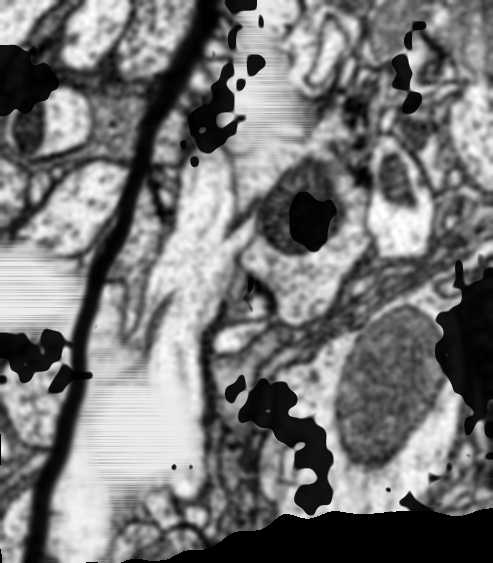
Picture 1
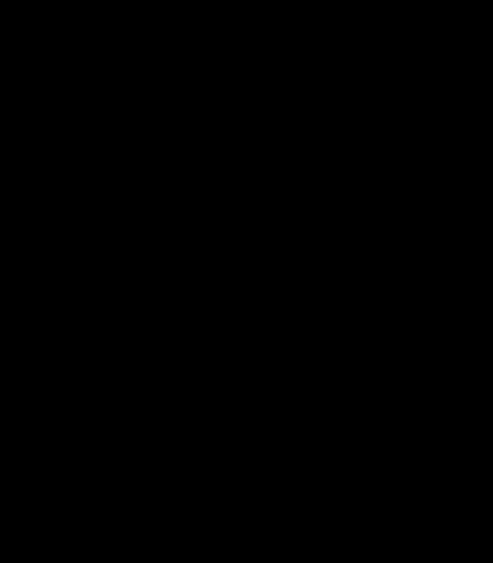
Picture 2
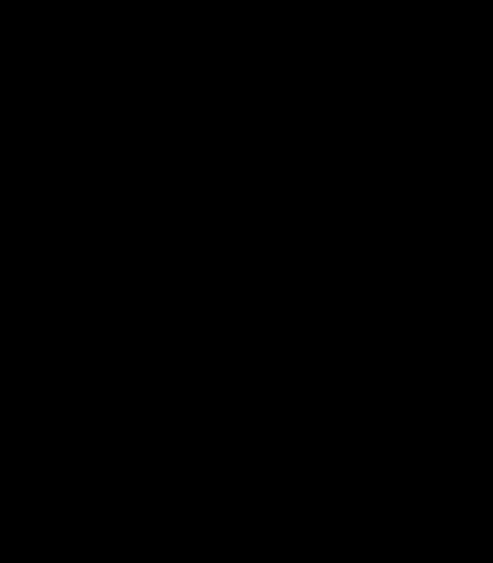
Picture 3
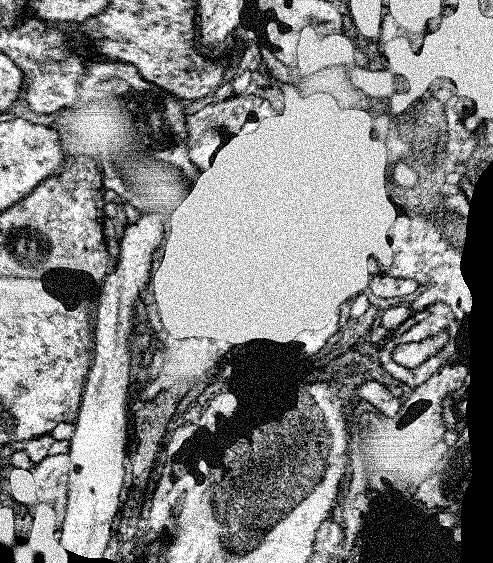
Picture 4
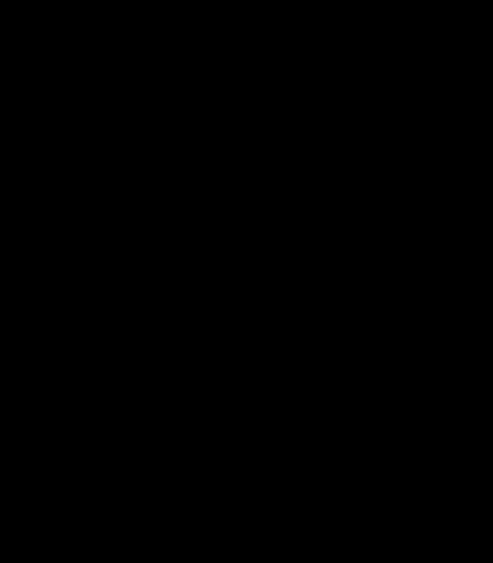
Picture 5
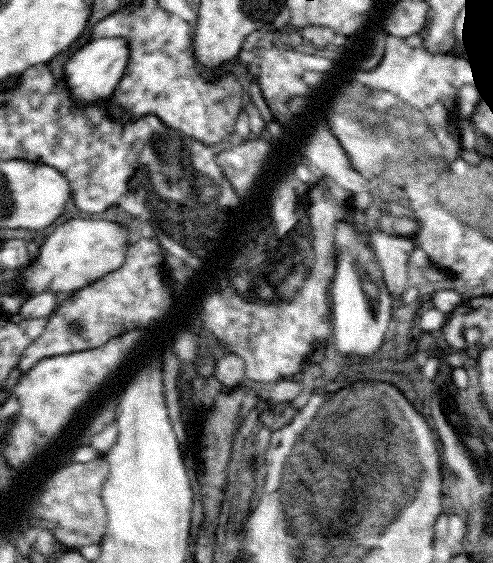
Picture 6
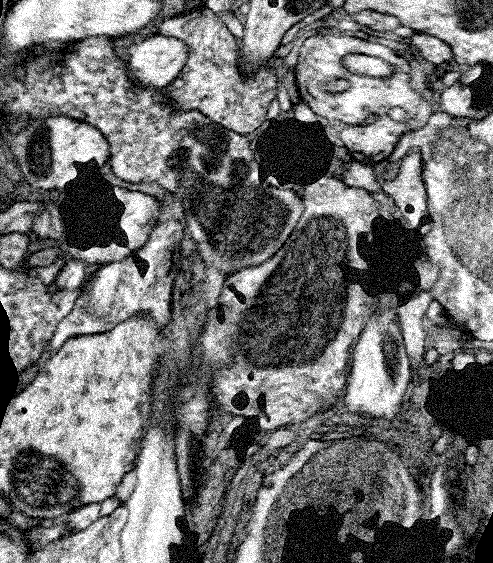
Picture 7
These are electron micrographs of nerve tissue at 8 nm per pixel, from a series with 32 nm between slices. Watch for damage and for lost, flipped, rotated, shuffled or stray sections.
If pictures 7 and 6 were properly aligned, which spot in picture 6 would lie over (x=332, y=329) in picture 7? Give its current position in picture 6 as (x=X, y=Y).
(x=305, y=268)

